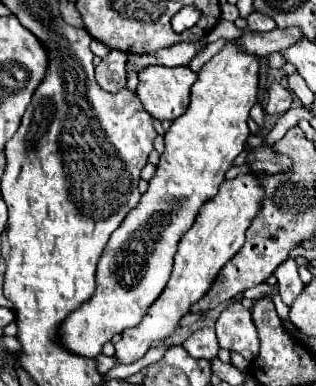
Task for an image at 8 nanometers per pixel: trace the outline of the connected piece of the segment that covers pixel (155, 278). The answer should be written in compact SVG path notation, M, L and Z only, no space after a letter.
M227 42L221 48L221 52L215 54L199 70L197 82L191 88L191 102L187 106L187 112L173 120L169 132L165 134L165 154L161 156L155 176L149 180L147 192L141 196L141 202L127 214L121 226L111 234L111 240L97 264L95 294L83 304L83 308L71 312L65 318L65 324L61 324L61 344L65 344L69 352L77 352L77 356L85 358L95 358L97 354L101 354L103 344L109 342L115 334L137 326L147 314L149 306L159 298L169 280L173 256L177 252L181 236L193 226L199 208L217 194L219 184L225 180L225 172L231 168L233 160L243 152L243 146L249 138L247 118L249 110L257 102L257 90L259 56L249 56L247 52L241 52L241 48L233 48L233 42Z

